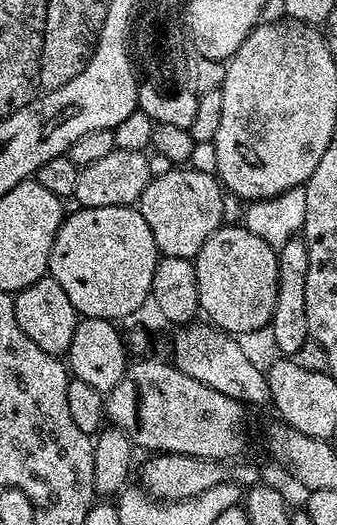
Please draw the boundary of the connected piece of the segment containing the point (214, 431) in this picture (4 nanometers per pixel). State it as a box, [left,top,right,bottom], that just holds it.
[105,358,246,462]

